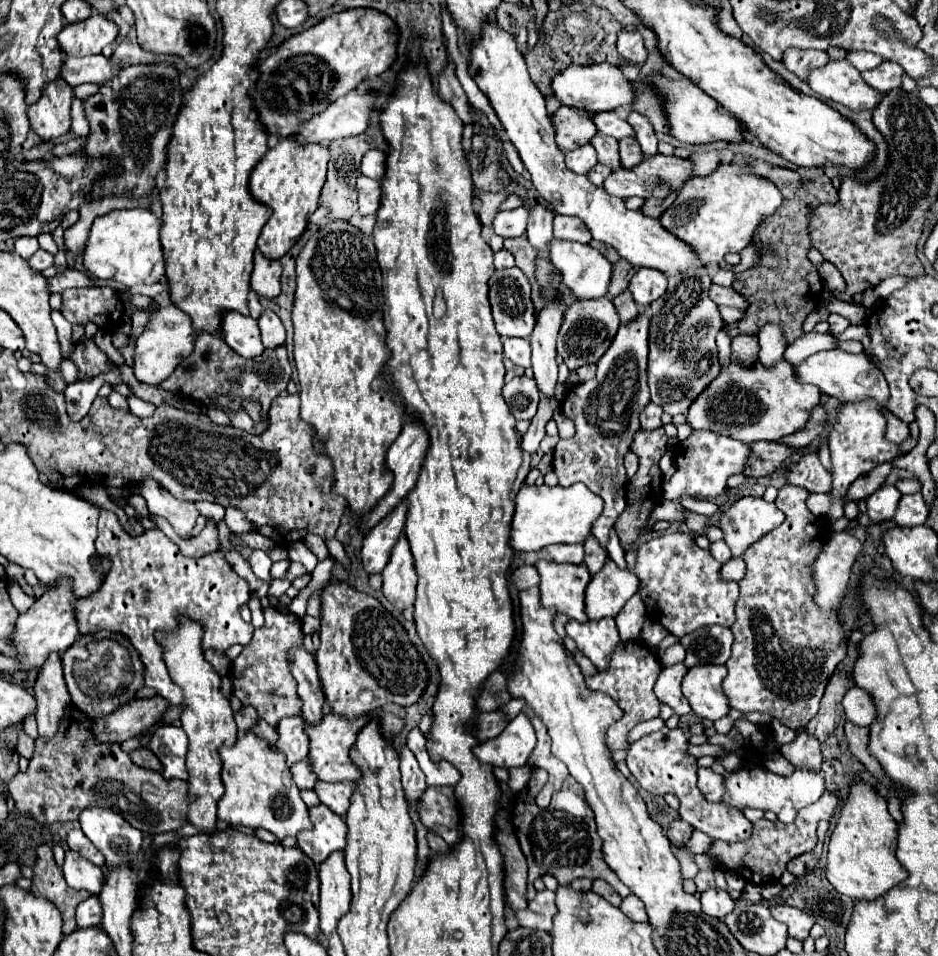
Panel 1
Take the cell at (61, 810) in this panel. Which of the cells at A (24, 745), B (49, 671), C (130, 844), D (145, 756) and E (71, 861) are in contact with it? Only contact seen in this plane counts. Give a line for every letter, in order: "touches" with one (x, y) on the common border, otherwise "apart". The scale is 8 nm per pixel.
A: touches (33, 749)
B: touches (56, 731)
C: touches (112, 810)
D: touches (141, 766)
E: apart

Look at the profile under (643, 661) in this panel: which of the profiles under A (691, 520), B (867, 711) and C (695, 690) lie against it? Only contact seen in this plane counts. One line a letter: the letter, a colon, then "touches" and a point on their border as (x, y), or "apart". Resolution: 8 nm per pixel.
A: apart
B: apart
C: apart

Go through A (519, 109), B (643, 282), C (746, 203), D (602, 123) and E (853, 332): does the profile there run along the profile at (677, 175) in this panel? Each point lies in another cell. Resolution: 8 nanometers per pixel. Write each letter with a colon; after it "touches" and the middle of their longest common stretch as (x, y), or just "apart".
A: touches (612, 194)
B: apart
C: touches (683, 186)
D: apart
E: apart

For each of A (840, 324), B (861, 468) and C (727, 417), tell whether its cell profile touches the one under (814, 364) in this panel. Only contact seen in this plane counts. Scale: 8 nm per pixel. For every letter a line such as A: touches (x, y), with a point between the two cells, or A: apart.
A: apart
B: touches (864, 398)
C: touches (805, 383)

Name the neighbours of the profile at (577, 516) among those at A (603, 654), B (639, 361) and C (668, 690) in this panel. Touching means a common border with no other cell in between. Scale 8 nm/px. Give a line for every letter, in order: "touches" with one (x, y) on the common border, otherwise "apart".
A: apart
B: touches (592, 492)
C: apart

